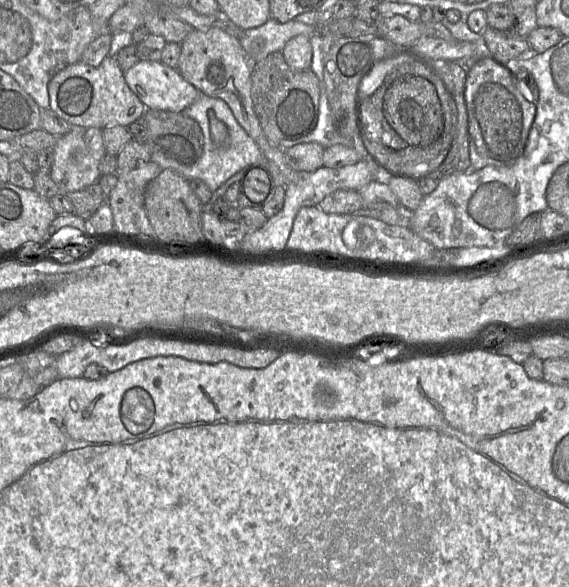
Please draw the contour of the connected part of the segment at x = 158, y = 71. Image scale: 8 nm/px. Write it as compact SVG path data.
M139 60L124 72L124 78L146 109L182 112L200 95L200 92L186 81L177 69L171 68L161 61Z

